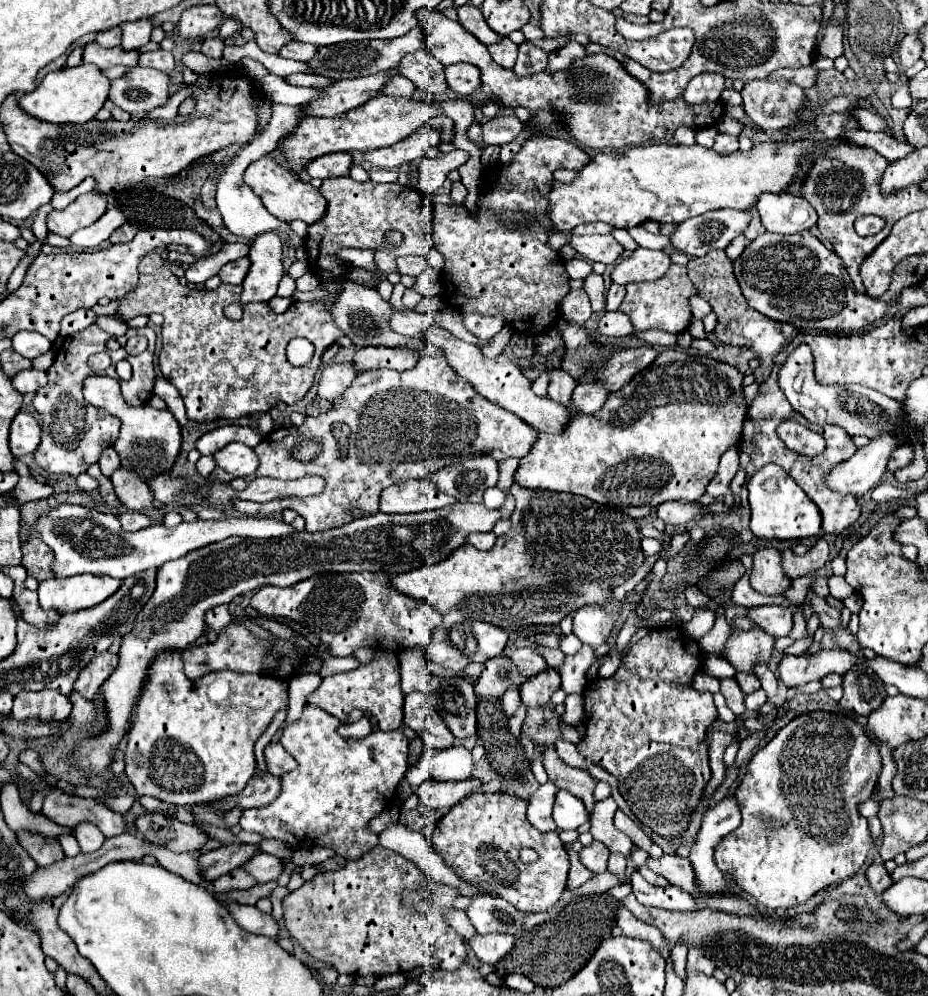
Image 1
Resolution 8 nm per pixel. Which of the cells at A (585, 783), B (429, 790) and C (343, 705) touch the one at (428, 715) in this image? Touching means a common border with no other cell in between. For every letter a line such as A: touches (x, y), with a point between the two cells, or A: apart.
A: apart
B: apart
C: touches (403, 709)

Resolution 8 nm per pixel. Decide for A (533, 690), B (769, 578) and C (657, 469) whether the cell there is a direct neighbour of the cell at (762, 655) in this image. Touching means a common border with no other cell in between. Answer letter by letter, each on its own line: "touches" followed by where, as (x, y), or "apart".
A: apart
B: apart
C: apart

